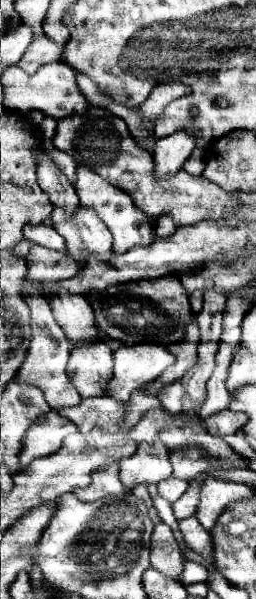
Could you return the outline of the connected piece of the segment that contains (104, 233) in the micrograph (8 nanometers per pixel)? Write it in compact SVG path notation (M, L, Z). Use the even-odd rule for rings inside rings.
M53 206L53 228L65 238L67 250L77 254L87 248L93 256L107 260L111 252L111 232L103 220L91 208L79 206L73 214L67 214L61 206Z

